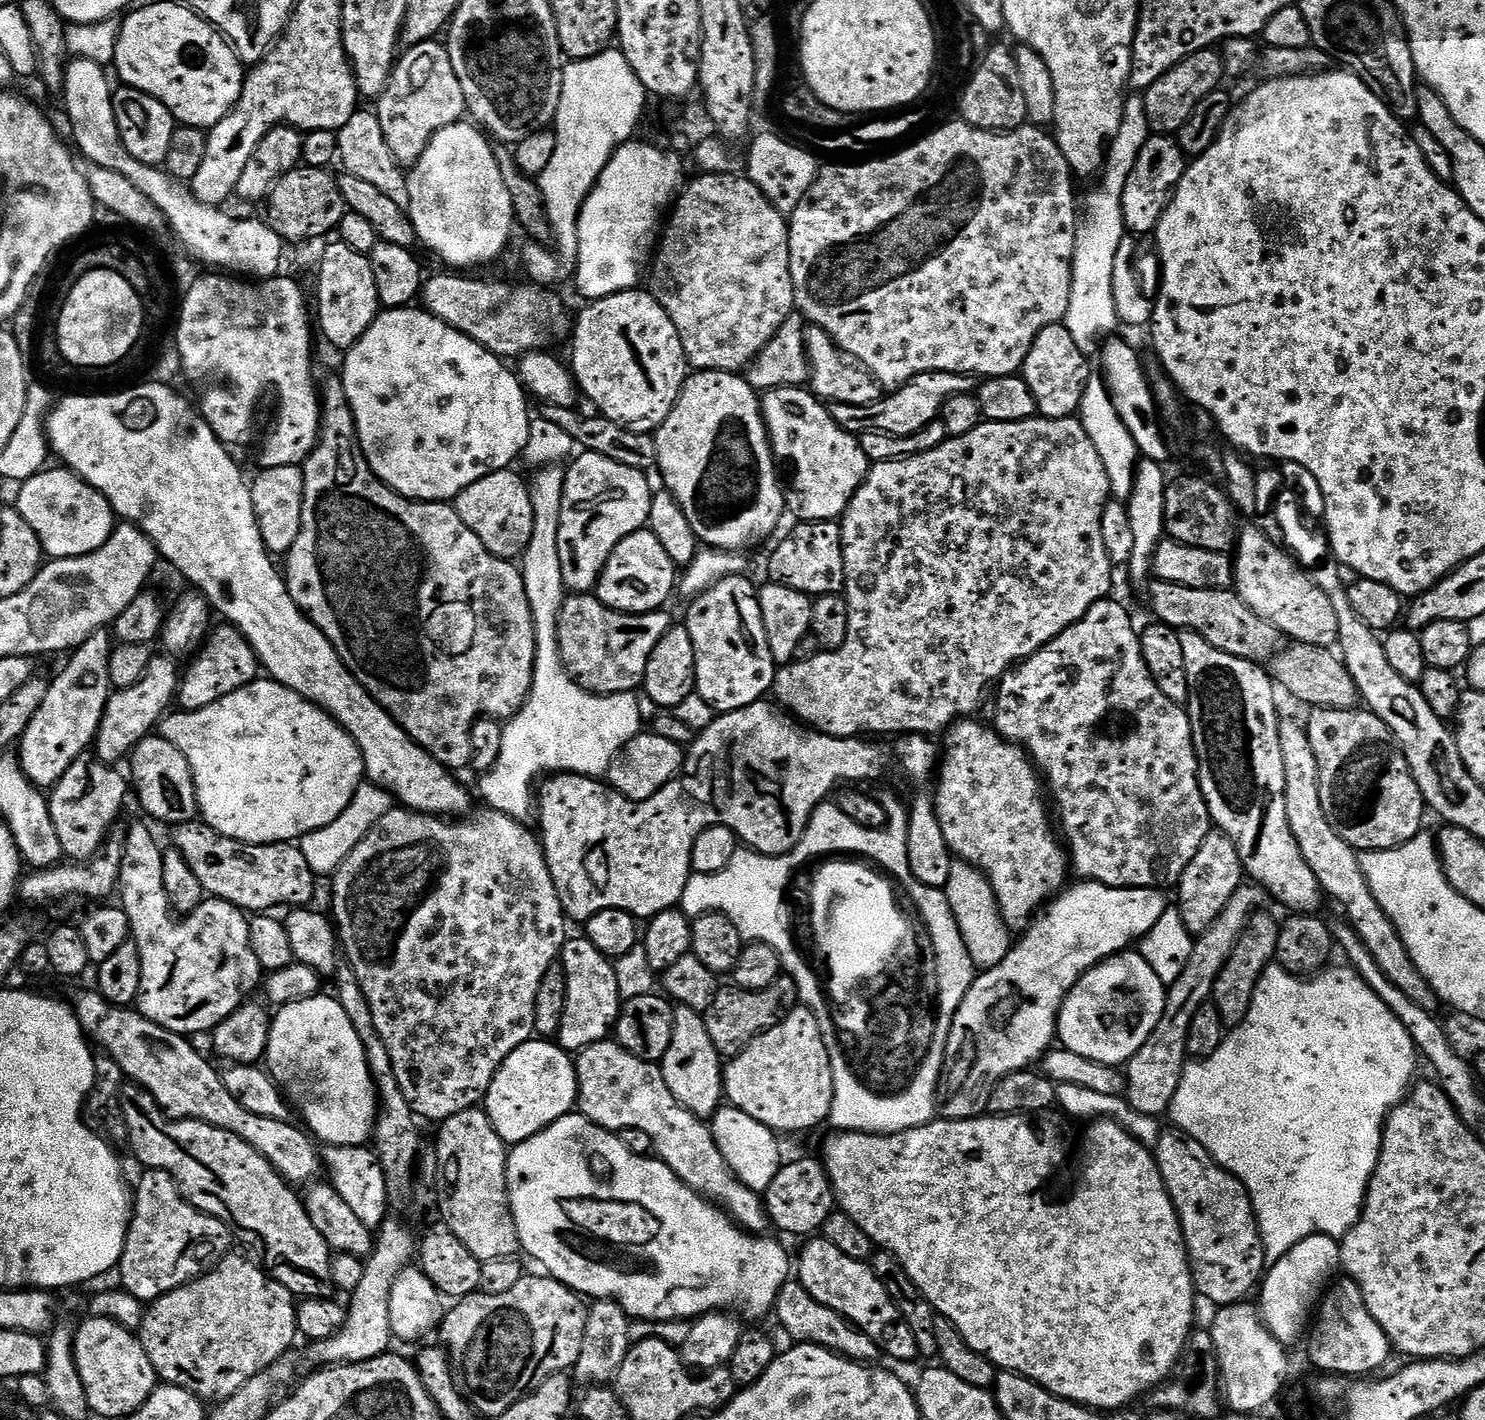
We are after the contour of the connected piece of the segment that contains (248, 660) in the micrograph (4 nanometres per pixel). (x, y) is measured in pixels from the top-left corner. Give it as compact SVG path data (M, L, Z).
M228 622L213 629L196 658L197 660L189 666L188 673L185 671L179 681L178 704L180 702L181 709L184 710L205 708L207 704L230 694L235 688L243 688L253 683L257 675L255 672L260 668L256 653L247 638L235 625Z

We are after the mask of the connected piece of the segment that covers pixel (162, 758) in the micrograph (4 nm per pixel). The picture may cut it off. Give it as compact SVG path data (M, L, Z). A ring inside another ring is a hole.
M148 734L145 738L138 741L135 748L130 753L130 761L132 760L132 776L130 772L130 780L134 785L134 792L140 795L140 804L145 808L146 811L149 812L150 815L153 816L156 820L161 820L164 824L188 824L191 822L195 816L199 817L201 815L200 811L200 799L198 798L198 794L196 793L196 780L192 777L192 767L190 766L190 762L188 761L188 755L185 754L183 747L175 739L167 740L164 736L156 736L157 734Z

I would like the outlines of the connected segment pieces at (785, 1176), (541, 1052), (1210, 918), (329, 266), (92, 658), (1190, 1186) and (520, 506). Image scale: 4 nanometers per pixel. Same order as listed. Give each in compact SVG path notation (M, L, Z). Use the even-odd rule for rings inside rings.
M796 1160L793 1164L785 1163L774 1179L766 1185L764 1200L766 1213L773 1225L777 1224L784 1232L793 1232L796 1236L811 1237L819 1233L820 1227L828 1220L832 1208L834 1212L834 1193L832 1182L821 1161Z
M533 1038L528 1040L522 1046L518 1046L513 1050L506 1059L502 1062L502 1066L496 1072L496 1077L490 1082L486 1095L483 1097L482 1108L488 1113L489 1121L493 1126L493 1130L500 1135L501 1139L508 1146L515 1146L523 1142L523 1140L529 1139L537 1133L543 1131L545 1128L551 1127L552 1124L563 1121L563 1116L571 1110L572 1107L577 1107L578 1104L578 1085L576 1082L576 1066L571 1056L565 1049L561 1048L559 1043L553 1042L552 1044L548 1040L539 1040L539 1038Z
M1219 830L1209 831L1202 846L1198 846L1198 854L1190 858L1174 892L1174 897L1176 896L1177 902L1180 903L1178 915L1189 933L1202 933L1215 922L1218 914L1226 910L1226 902L1238 895L1241 883L1245 879L1244 873L1246 867L1240 860L1233 841Z
M343 242L329 243L325 250L325 257L322 258L320 264L318 265L318 272L320 272L320 277L316 280L316 304L314 300L314 308L320 311L320 332L333 344L336 348L341 348L341 350L347 350L354 347L357 342L362 338L362 334L366 334L368 327L376 321L377 316L380 315L382 311L382 305L380 302L380 295L378 294L378 286L376 285L376 279L374 278L374 270L372 269L371 259L365 253L360 252L358 249L352 249L350 245Z
M96 644L96 652L81 645L71 656L72 661L65 666L64 673L49 683L46 699L38 706L38 714L30 718L30 726L26 726L18 741L20 765L28 778L40 786L55 785L83 757L80 755L87 750L88 743L91 745L97 739L113 687L110 662L104 659L104 648L100 648L100 644Z
M1164 1134L1154 1148L1154 1155L1180 1215L1180 1229L1184 1231L1199 1295L1213 1300L1216 1306L1239 1304L1265 1275L1264 1242L1260 1239L1252 1199L1243 1184L1223 1168L1214 1166L1213 1161L1196 1148L1187 1148L1184 1144L1176 1148L1175 1138Z
M516 470L491 472L466 487L454 500L455 515L466 528L474 531L482 540L489 555L503 557L504 544L527 545L534 530L532 494L526 480Z

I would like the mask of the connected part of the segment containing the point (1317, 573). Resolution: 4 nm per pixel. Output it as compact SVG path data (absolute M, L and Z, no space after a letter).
M1332 558L1325 561L1322 567L1313 569L1310 575L1317 587L1328 596L1336 612L1339 628L1337 643L1342 648L1342 662L1348 669L1351 683L1356 687L1359 697L1364 698L1364 704L1375 715L1375 719L1381 723L1383 721L1396 734L1404 750L1403 759L1408 762L1418 788L1429 792L1436 784L1436 759L1439 755L1436 744L1445 742L1450 746L1454 740L1453 731L1449 731L1449 725L1434 714L1419 685L1407 681L1391 666L1383 641L1379 641L1379 635L1357 615L1351 591L1346 588L1340 571L1340 562Z

